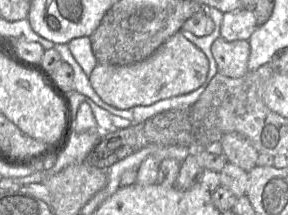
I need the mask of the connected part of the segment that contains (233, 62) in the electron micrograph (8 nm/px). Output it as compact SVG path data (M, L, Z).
M219 37L213 42L211 51L218 73L230 78L240 78L249 71L250 44L248 40L227 41Z

